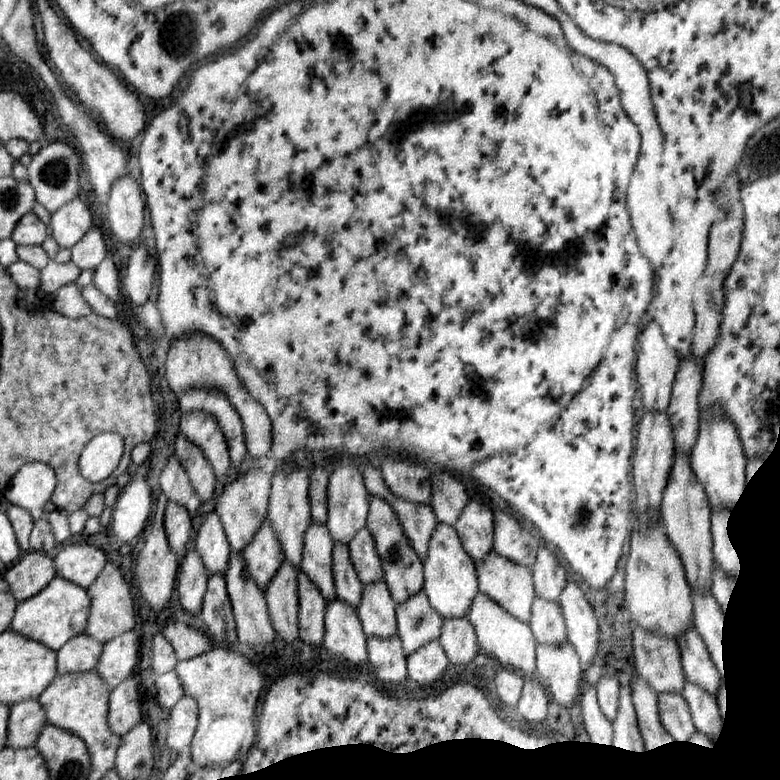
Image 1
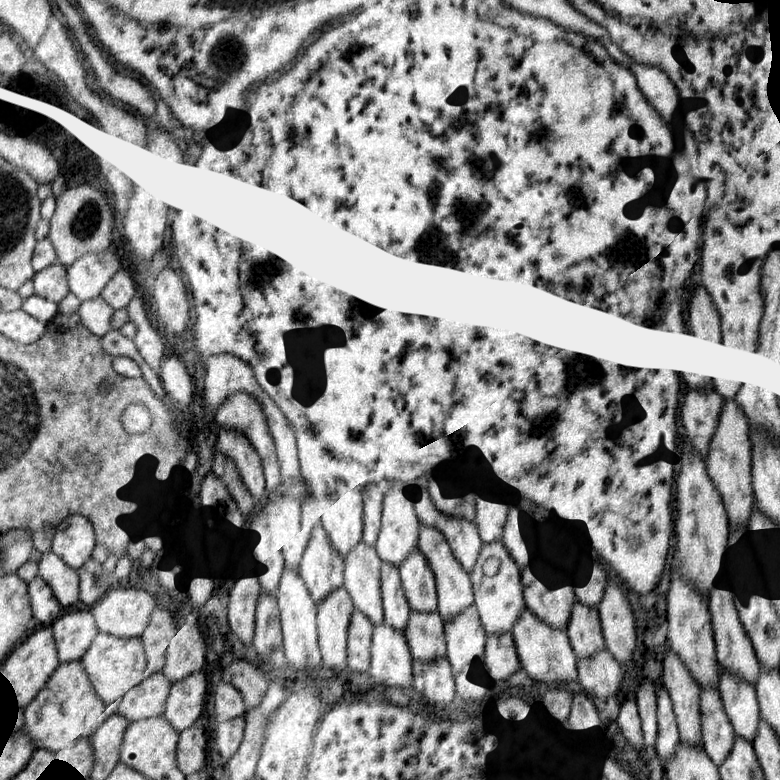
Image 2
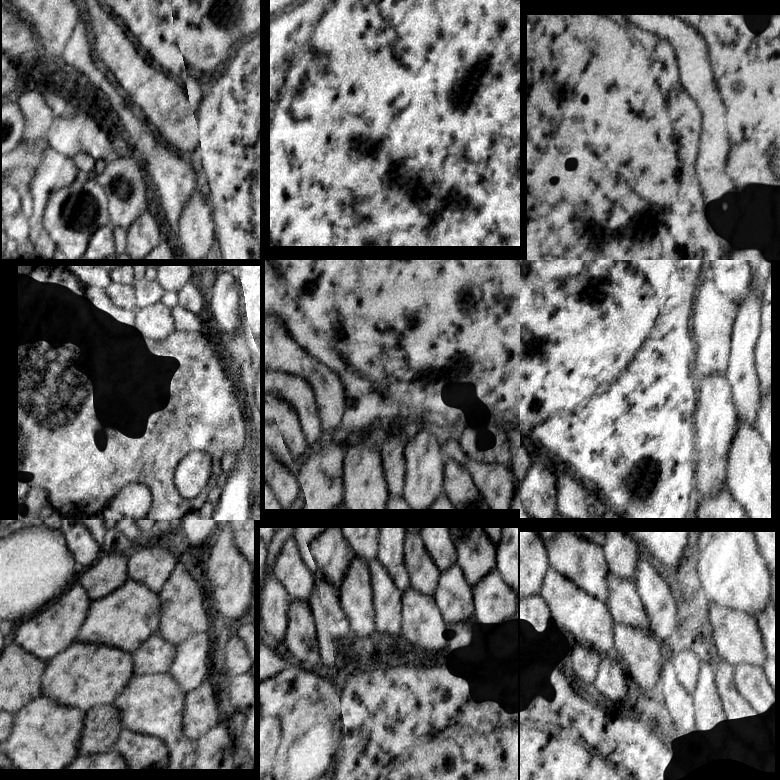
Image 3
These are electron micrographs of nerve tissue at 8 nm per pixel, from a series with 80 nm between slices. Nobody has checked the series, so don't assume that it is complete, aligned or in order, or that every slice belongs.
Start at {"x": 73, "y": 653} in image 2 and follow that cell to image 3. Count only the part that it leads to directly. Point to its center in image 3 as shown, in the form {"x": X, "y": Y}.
{"x": 106, "y": 577}

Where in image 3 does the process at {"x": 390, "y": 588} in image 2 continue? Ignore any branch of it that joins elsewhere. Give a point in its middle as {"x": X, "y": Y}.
{"x": 423, "y": 574}

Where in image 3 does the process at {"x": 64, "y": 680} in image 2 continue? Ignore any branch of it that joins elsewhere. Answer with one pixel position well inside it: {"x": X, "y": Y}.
{"x": 87, "y": 676}

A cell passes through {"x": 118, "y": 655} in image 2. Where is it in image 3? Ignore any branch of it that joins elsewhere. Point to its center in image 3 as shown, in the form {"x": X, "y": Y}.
{"x": 126, "y": 620}

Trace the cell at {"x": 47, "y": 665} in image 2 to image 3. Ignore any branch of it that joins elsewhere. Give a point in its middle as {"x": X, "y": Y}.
{"x": 50, "y": 634}

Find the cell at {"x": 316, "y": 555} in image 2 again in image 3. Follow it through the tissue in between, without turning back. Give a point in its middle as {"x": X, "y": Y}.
{"x": 330, "y": 552}

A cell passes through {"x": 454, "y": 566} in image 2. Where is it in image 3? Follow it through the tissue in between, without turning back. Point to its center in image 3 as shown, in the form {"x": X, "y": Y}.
{"x": 476, "y": 554}

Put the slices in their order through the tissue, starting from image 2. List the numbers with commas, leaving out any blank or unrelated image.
2, 1, 3

